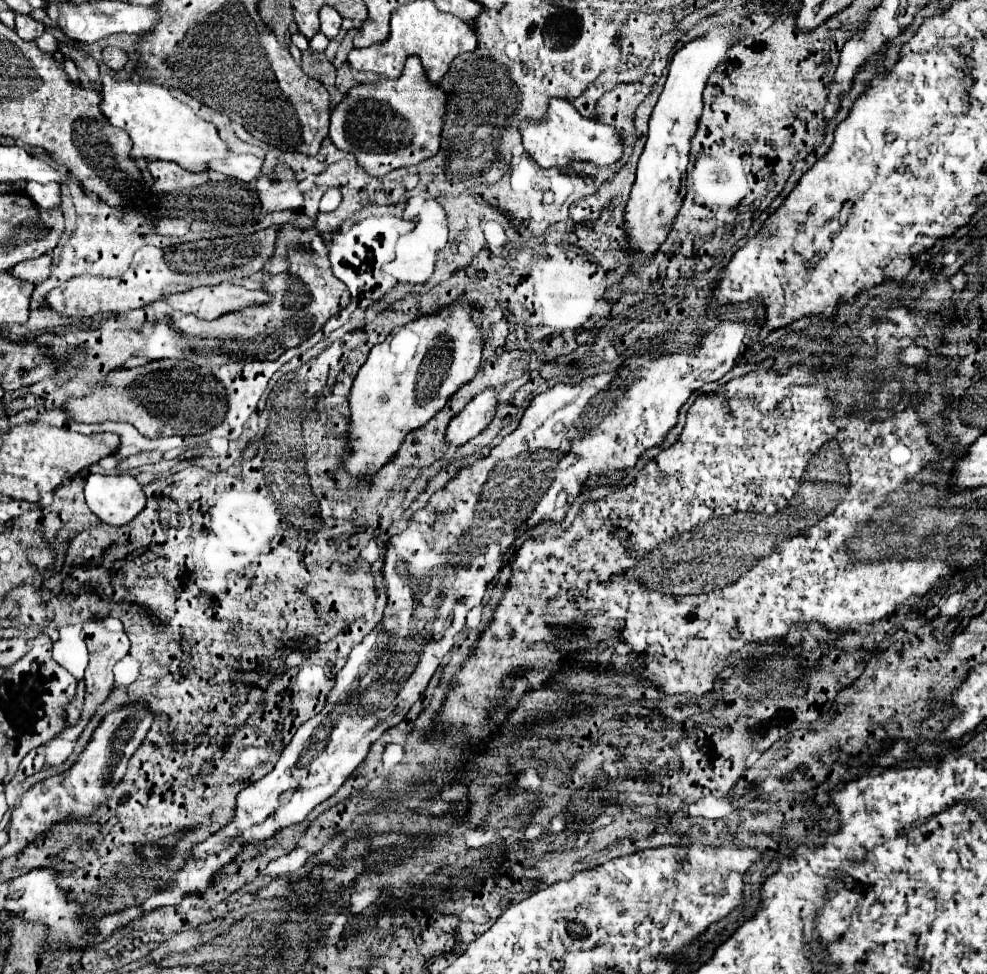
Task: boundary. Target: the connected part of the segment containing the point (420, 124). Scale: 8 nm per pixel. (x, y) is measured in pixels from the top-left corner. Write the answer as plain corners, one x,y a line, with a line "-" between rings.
410,56
404,68
404,74
396,80
378,80
376,84
360,84
350,88
346,98
340,102
330,116
330,140
338,150
346,150
356,156
356,160
370,172
372,176
386,176
388,172
420,164
432,158
440,150
440,134
446,120
446,92
432,84
420,64
418,56

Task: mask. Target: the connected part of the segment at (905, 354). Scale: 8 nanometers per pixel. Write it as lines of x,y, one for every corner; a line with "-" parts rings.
910,346
900,352
900,360
902,360
902,364
924,364
928,360
928,352
924,348

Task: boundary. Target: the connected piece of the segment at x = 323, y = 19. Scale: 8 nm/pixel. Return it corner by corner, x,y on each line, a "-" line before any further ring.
324,6
320,10
320,32
324,32
328,40
334,40
338,36
340,22
342,22
342,18
340,18
340,14
334,8
330,8
330,6
326,8

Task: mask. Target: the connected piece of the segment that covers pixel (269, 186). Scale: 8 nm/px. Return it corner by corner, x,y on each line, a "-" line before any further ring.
284,166
276,168
270,176
260,176
256,180
256,190
262,204
262,214
278,210
298,210
304,202
300,184

